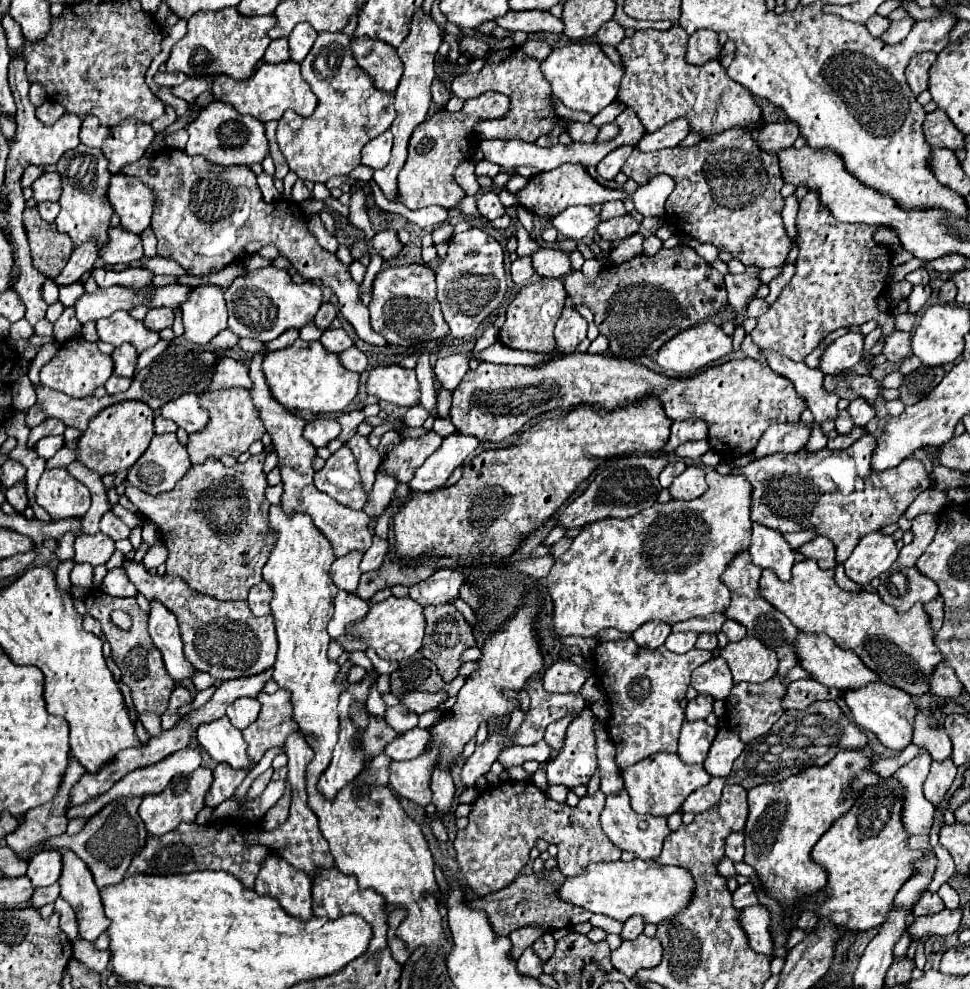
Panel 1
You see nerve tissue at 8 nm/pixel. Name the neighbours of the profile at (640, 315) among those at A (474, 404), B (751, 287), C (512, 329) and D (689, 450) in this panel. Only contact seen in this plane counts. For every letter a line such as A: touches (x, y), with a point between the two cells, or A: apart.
A: touches (620, 357)
B: touches (725, 290)
C: touches (566, 292)
D: apart

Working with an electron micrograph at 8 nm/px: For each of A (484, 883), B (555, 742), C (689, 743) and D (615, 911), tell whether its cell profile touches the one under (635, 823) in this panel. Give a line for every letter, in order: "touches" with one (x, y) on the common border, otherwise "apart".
A: touches (602, 828)
B: apart
C: apart
D: touches (646, 859)

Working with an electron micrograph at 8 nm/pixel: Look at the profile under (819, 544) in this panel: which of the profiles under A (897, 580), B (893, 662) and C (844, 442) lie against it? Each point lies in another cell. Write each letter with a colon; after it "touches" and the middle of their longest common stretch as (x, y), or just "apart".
A: apart
B: touches (818, 564)
C: apart

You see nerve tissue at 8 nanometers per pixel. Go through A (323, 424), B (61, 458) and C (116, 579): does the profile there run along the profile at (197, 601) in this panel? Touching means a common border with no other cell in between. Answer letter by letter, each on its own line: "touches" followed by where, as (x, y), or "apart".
A: apart
B: apart
C: touches (129, 579)

